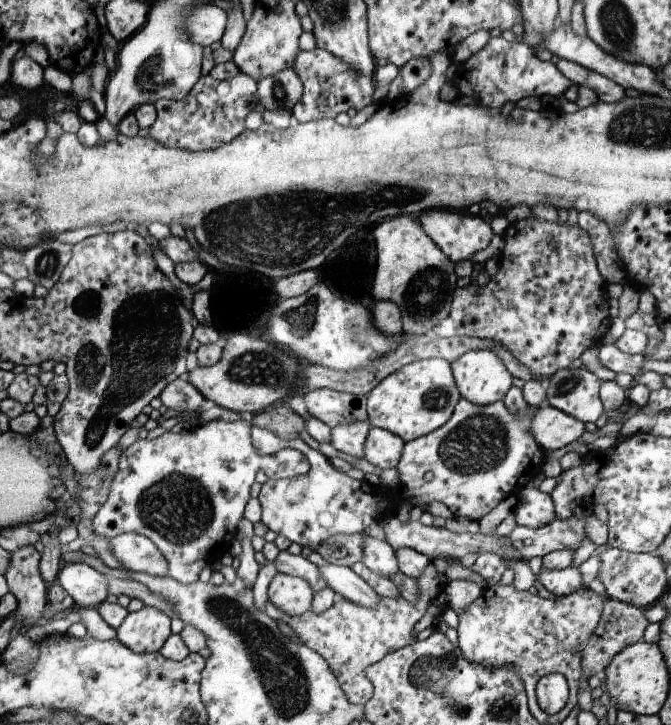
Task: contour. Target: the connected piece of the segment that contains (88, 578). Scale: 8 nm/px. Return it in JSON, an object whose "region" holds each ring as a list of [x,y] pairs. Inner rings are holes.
{"region":[[[63,563],[57,579],[78,608],[96,609],[109,594],[107,576],[85,563]]]}

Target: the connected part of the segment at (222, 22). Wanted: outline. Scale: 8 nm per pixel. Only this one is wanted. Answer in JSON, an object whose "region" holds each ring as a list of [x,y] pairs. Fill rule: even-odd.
{"region":[[[208,2],[190,14],[186,28],[188,28],[190,40],[194,44],[205,47],[221,41],[228,23],[228,12],[217,5],[213,5],[212,2]]]}

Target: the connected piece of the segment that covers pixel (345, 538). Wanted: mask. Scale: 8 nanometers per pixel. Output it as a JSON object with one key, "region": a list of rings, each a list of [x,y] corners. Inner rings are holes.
{"region":[[[364,533],[337,534],[326,539],[317,552],[329,563],[351,567],[356,562],[362,562],[362,544]]]}

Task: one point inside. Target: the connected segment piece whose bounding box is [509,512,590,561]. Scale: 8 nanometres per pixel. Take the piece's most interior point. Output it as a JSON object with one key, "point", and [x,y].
{"point":[568,533]}

